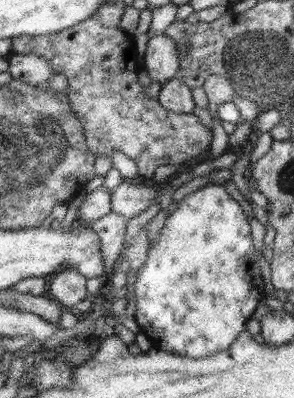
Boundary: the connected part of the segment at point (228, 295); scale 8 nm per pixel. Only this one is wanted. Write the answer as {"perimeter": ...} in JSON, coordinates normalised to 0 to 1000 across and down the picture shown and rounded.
{"perimeter":[[[704,462],[629,492],[605,510],[602,528],[565,548],[554,573],[527,598],[527,611],[514,616],[514,626],[503,631],[500,653],[466,681],[466,701],[452,714],[463,746],[456,799],[480,824],[476,834],[497,839],[537,879],[571,882],[595,892],[626,892],[639,899],[711,897],[779,877],[779,869],[806,852],[806,842],[837,827],[840,807],[857,799],[861,784],[881,769],[881,756],[901,744],[901,711],[895,711],[895,688],[881,666],[888,633],[861,616],[847,558],[850,548],[837,518],[803,505],[759,462]]]}

